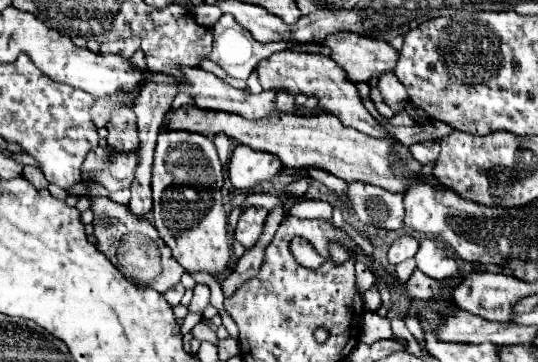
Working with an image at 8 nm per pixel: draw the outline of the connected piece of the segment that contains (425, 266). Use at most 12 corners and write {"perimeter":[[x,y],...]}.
{"perimeter":[[430,238],[416,252],[418,270],[436,280],[458,274],[444,242]]}

